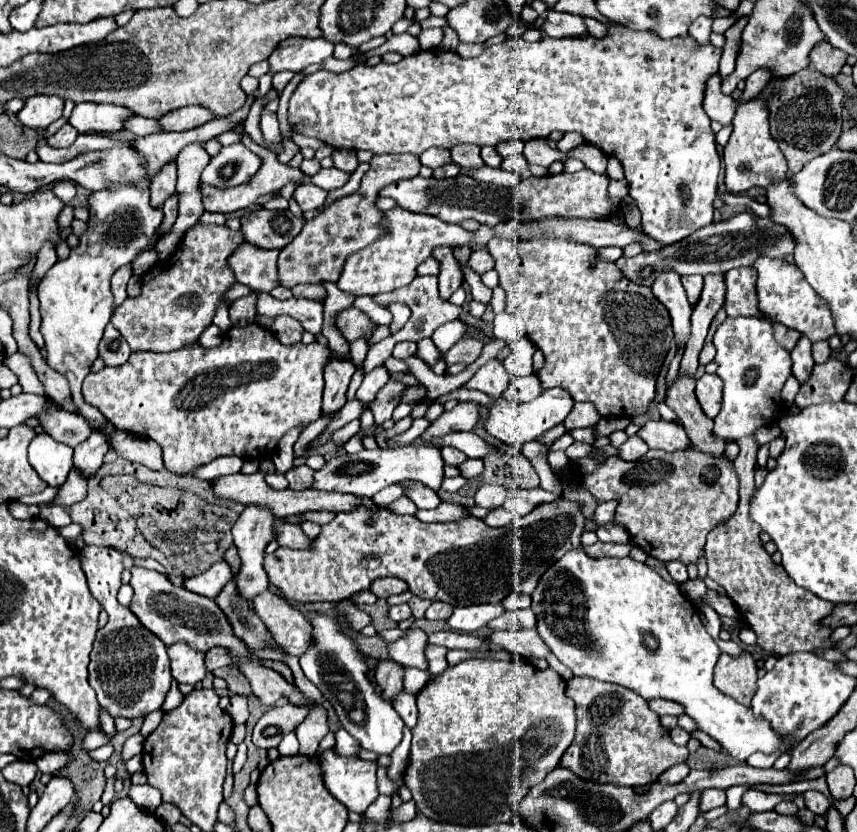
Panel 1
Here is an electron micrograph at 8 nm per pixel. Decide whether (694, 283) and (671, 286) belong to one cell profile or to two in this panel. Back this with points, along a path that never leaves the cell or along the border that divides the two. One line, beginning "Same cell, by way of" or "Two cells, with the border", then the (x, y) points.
Two cells, with the border (680, 276), (681, 283), (683, 284), (683, 287), (685, 288), (687, 294), (687, 299), (689, 300), (690, 306), (692, 308)

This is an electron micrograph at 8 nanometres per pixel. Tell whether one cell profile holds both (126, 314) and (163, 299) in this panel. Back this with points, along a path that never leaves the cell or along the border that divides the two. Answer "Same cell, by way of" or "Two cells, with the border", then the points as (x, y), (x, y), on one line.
Same cell, by way of (146, 312)

